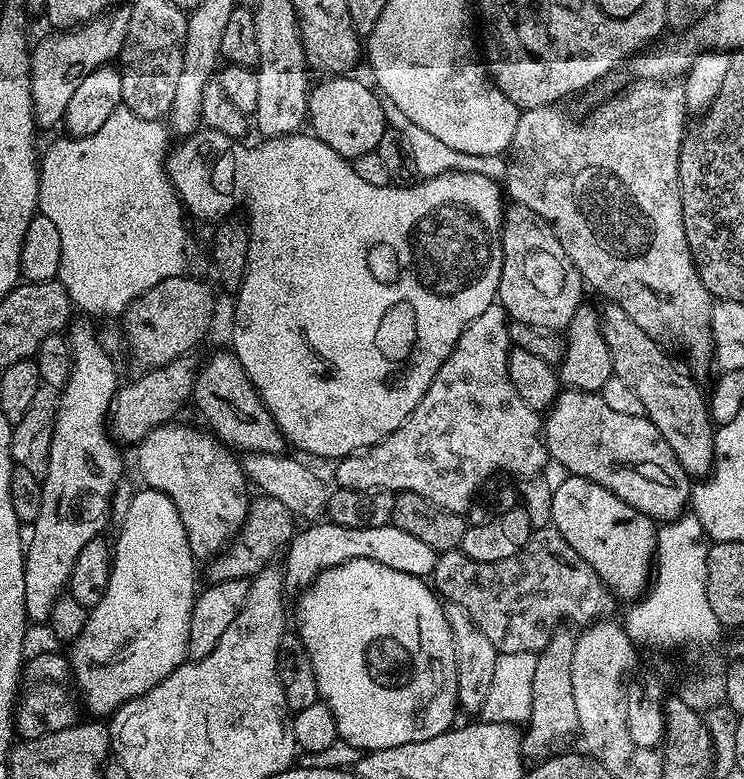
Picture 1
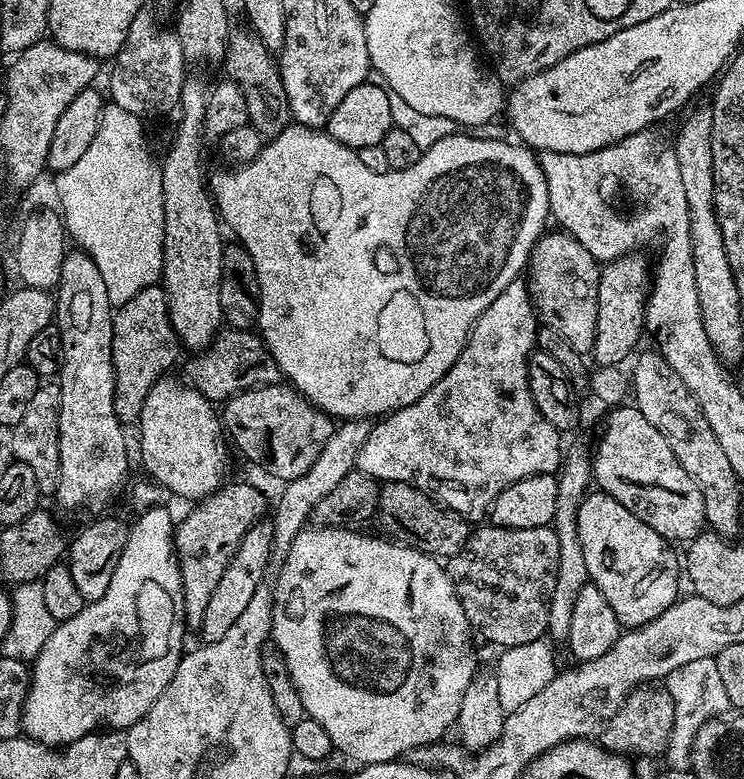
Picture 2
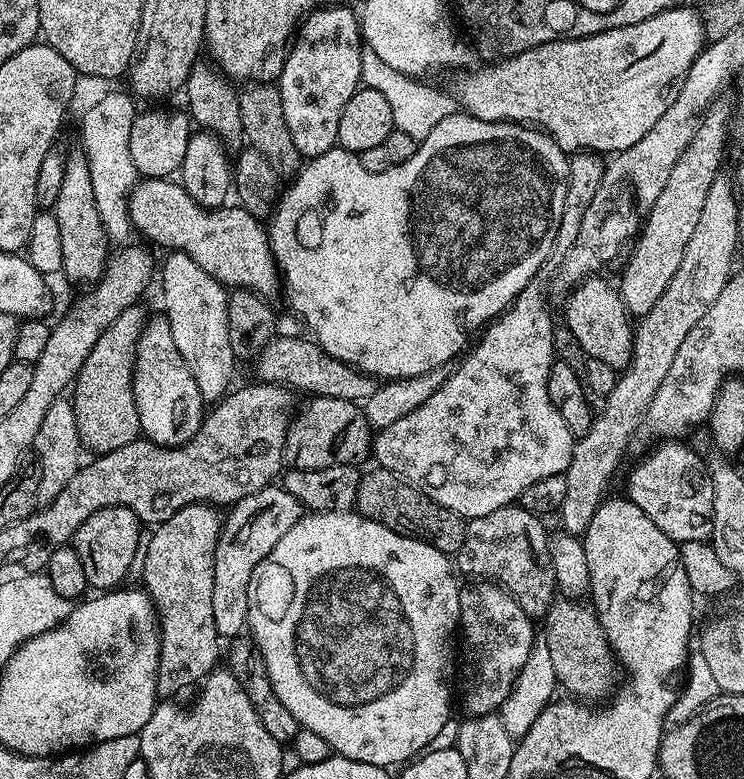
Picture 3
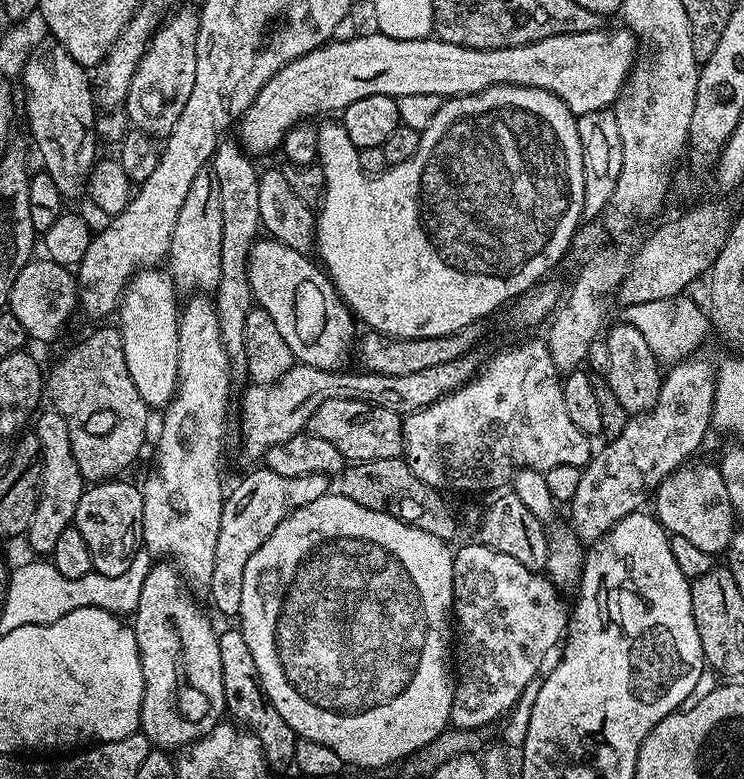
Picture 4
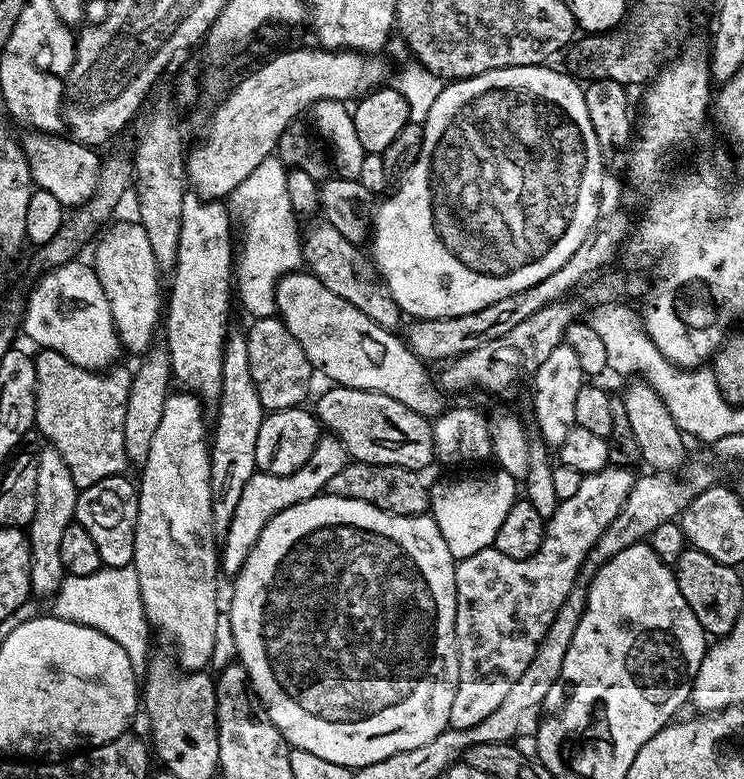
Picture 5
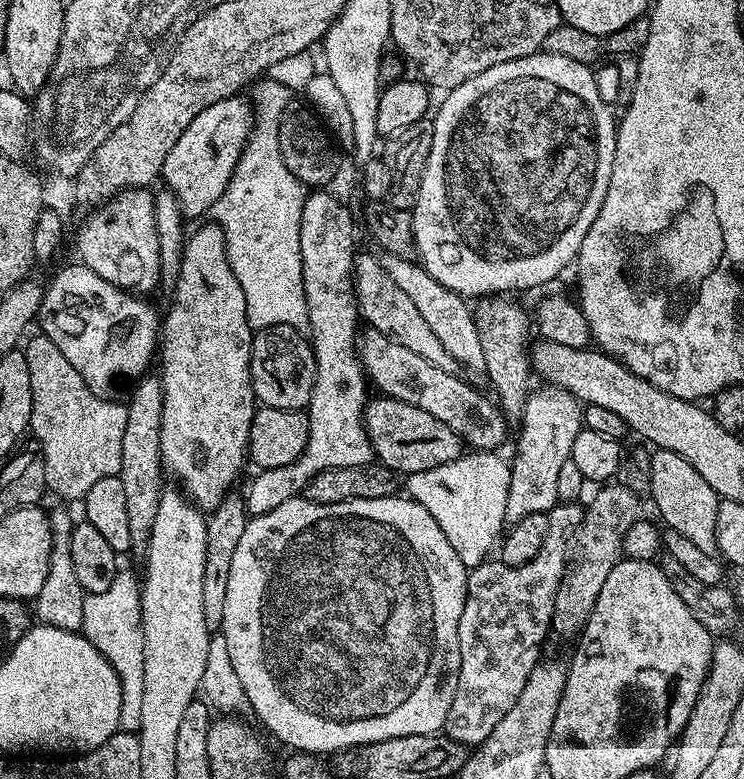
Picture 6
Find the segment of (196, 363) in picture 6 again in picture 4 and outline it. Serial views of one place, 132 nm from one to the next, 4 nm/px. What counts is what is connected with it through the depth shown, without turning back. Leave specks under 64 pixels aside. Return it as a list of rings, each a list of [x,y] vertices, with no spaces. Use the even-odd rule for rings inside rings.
[[[203,170],[195,175],[190,192],[178,213],[166,257],[166,271],[177,289],[184,291],[185,288],[188,294],[208,294],[220,281],[221,270],[222,209],[218,202],[218,182],[212,171]]]

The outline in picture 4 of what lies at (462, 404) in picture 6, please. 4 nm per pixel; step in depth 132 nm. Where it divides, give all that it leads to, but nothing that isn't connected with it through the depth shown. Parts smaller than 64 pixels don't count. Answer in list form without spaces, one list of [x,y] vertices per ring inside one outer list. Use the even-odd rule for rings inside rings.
[[[257,239],[246,261],[248,282],[253,301],[274,318],[278,334],[282,334],[286,346],[290,346],[293,361],[318,370],[336,370],[343,365],[340,363],[344,356],[351,352],[353,355],[358,340],[358,320],[352,309],[344,305],[323,267],[308,258],[305,253],[277,240]]]

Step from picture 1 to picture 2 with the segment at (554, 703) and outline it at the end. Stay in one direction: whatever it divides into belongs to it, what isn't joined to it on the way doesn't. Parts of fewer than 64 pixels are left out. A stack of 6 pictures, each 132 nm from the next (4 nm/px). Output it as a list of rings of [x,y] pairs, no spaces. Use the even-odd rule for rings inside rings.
[[[572,448],[569,452],[567,449],[558,469],[558,510],[554,510],[554,518],[551,523],[551,527],[555,528],[558,534],[558,554],[560,555],[558,578],[554,582],[554,594],[550,598],[548,607],[547,635],[553,641],[567,641],[574,602],[582,593],[582,588],[590,582],[586,570],[586,558],[582,554],[582,542],[579,541],[578,536],[578,506],[582,506],[582,502],[593,484],[592,458],[589,449]]]

